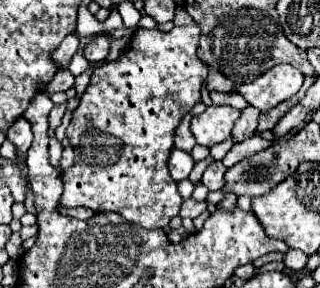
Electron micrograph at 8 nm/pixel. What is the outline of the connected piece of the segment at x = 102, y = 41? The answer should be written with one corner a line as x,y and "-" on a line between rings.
98,35
92,43
86,45
84,55
86,55
88,61
96,63
96,61
102,61
102,59
108,55
108,49
110,49
110,39
108,39
108,35

